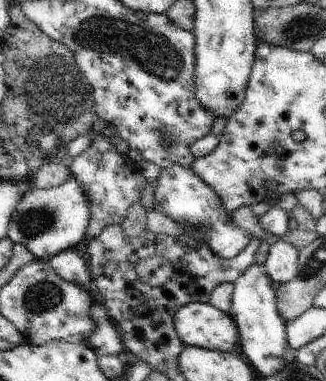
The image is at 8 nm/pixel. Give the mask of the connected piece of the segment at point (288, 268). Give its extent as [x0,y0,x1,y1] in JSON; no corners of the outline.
[263,240,299,285]

